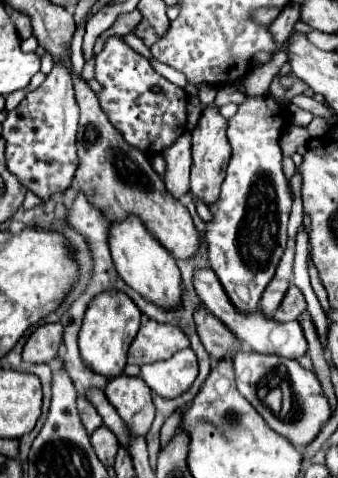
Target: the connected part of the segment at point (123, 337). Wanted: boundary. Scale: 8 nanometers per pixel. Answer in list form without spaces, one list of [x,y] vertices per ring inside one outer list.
[[[106,291],[96,295],[94,301],[90,303],[90,309],[86,311],[80,337],[78,337],[82,361],[86,361],[86,365],[94,373],[104,375],[108,379],[124,375],[128,347],[140,329],[140,315],[142,315],[140,309],[122,291]]]

